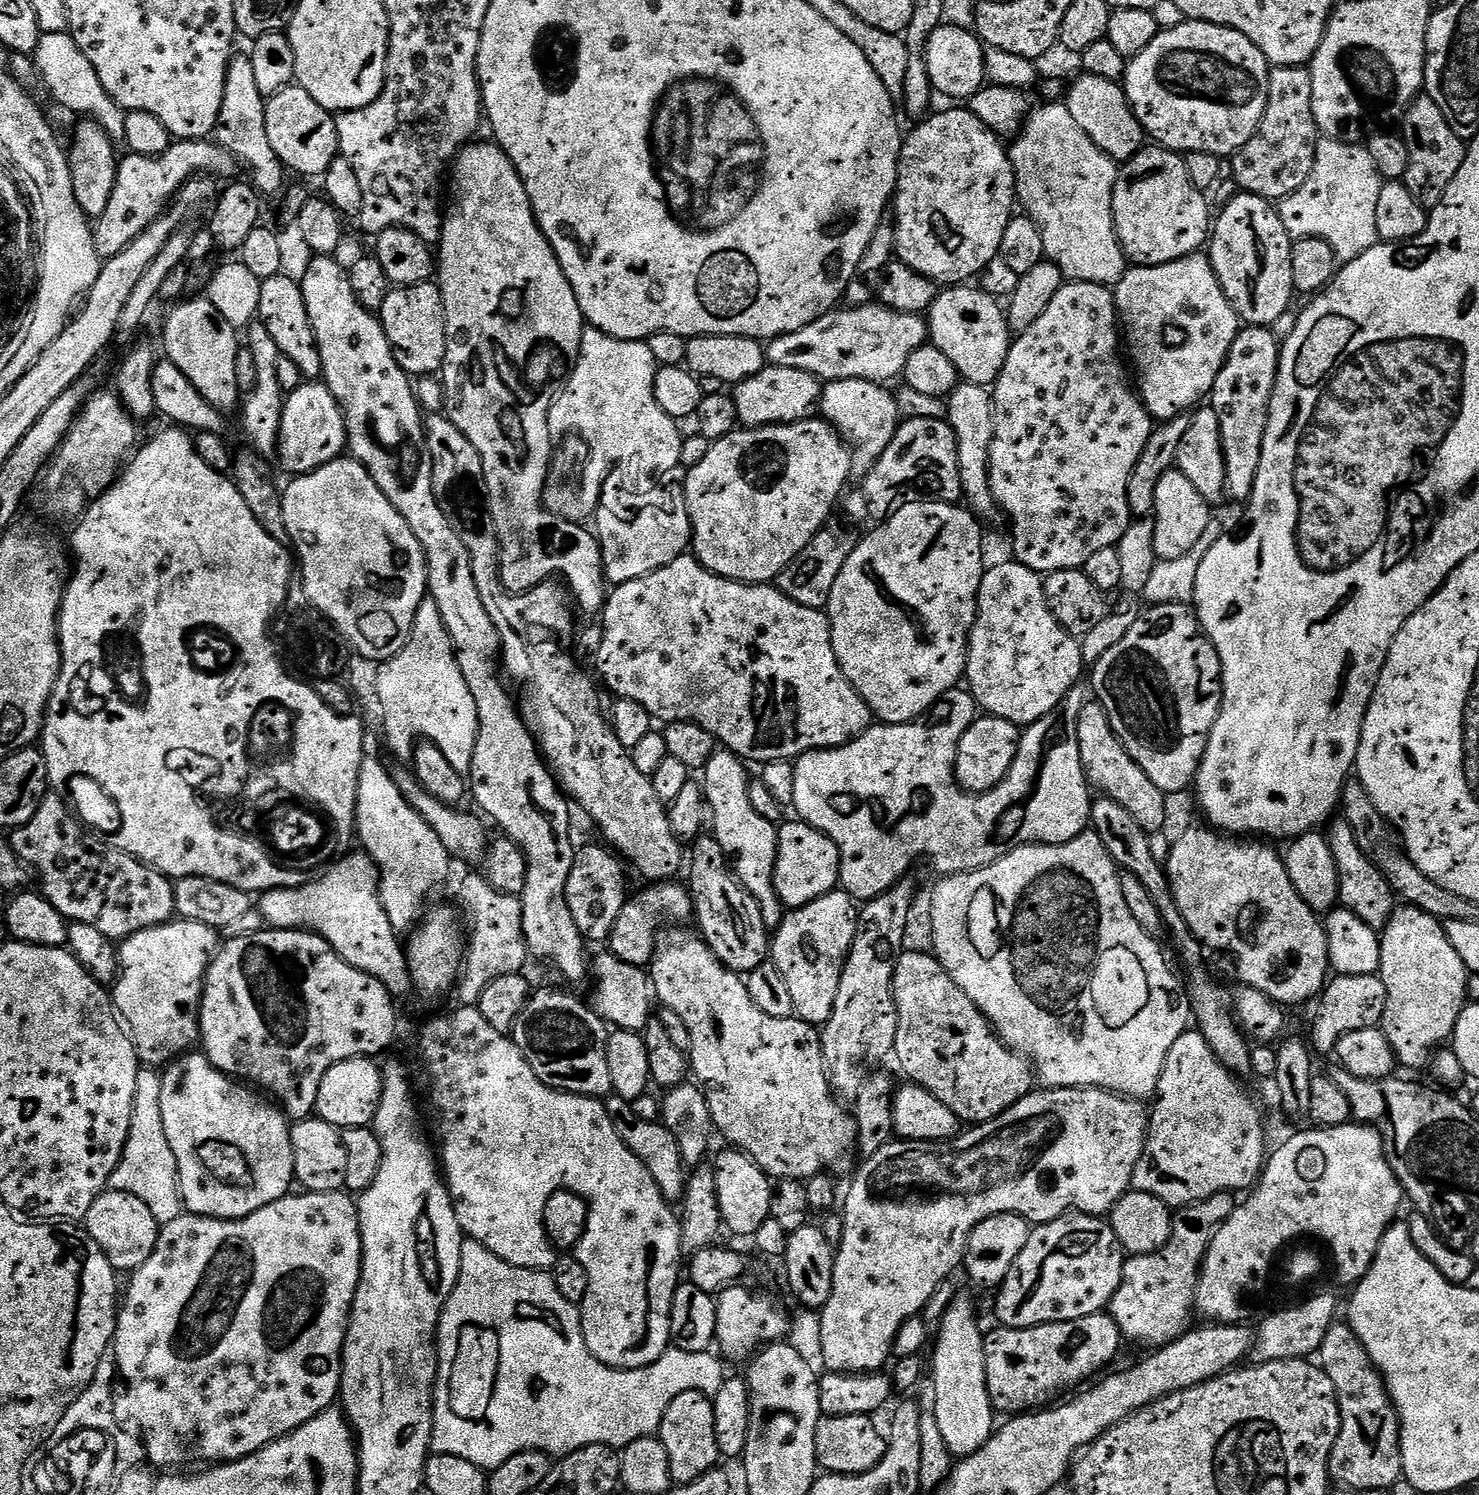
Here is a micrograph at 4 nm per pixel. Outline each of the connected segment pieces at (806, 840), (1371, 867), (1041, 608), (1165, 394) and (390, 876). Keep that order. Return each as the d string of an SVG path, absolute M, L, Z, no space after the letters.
M803 822L779 825L776 842L776 877L772 885L785 909L801 908L827 892L837 891L840 883L840 851L826 834Z
M1333 819L1327 828L1330 854L1334 854L1334 866L1338 870L1339 903L1358 918L1362 918L1366 926L1377 930L1384 929L1398 906L1398 897L1392 891L1387 876L1384 876L1382 870L1378 870L1371 858L1364 853L1362 846L1356 841L1356 832L1344 819Z
M1015 562L996 564L993 568L991 565L980 583L976 621L968 635L967 691L987 715L1009 720L1017 726L1030 726L1053 712L1069 690L1081 683L1080 671L1085 671L1086 665L1080 645L1081 641L1070 635L1049 610L1041 573Z
M1197 254L1153 268L1129 267L1120 283L1115 285L1114 295L1118 324L1127 351L1128 348L1132 351L1132 360L1136 363L1134 376L1138 381L1138 395L1153 421L1173 420L1176 416L1191 413L1203 401L1200 399L1211 393L1214 378L1218 378L1218 370L1222 370L1230 346L1242 327L1240 317L1229 304L1212 269L1211 259Z
M365 755L362 770L358 770L358 802L356 803L355 835L360 835L363 851L372 860L378 873L380 884L380 901L390 918L390 926L394 926L397 934L408 934L417 927L422 913L425 911L424 899L448 876L450 857L446 846L438 839L438 834L430 830L430 826L418 814L406 798L402 798L402 790L394 786L394 778L389 765L384 765L378 757Z

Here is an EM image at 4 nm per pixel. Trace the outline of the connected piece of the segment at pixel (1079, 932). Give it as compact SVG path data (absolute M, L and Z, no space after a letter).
M1085 830L1080 833L1078 838L1074 838L1070 842L1062 842L1061 844L1022 844L1020 847L1012 849L1000 860L995 860L990 866L976 868L972 872L958 872L955 876L945 876L939 882L941 884L932 892L932 940L936 943L934 955L942 967L950 974L950 978L954 978L957 986L968 995L970 1002L974 1002L974 1006L978 1006L978 1010L982 1010L984 1017L996 1029L996 1035L1013 1052L1031 1061L1039 1083L1041 1080L1041 1085L1044 1088L1104 1088L1108 1092L1116 1092L1120 1096L1127 1096L1130 1100L1151 1101L1156 1095L1156 1087L1166 1062L1166 1054L1170 1054L1170 1046L1174 1046L1174 1042L1178 1042L1178 1038L1182 1033L1189 1031L1190 1021L1193 1019L1192 1001L1189 1000L1185 985L1183 983L1180 985L1179 978L1172 973L1172 968L1168 965L1168 960L1164 957L1163 950L1156 945L1159 944L1157 937L1148 936L1146 930L1142 930L1142 926L1138 926L1137 920L1134 919L1134 914L1130 914L1129 908L1126 907L1126 898L1122 898L1122 886L1120 885L1118 867L1115 861L1112 860L1111 854L1107 852L1106 846L1096 836L1096 833L1092 830Z

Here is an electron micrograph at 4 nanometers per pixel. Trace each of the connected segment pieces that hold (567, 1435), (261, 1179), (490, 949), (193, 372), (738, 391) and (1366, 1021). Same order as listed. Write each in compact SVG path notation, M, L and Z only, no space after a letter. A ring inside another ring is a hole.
M465 1239L462 1246L460 1277L442 1310L436 1327L436 1357L438 1358L438 1370L436 1371L436 1389L432 1391L431 1451L466 1458L466 1462L474 1462L474 1466L485 1470L502 1466L502 1462L506 1462L506 1458L514 1458L514 1454L522 1454L526 1450L545 1452L547 1456L553 1458L569 1456L574 1450L582 1450L586 1446L595 1444L605 1444L622 1450L638 1438L656 1436L660 1431L662 1418L666 1414L666 1406L670 1406L670 1402L674 1402L674 1398L678 1398L678 1394L686 1394L686 1390L694 1390L713 1397L718 1394L718 1390L726 1379L725 1361L711 1351L687 1352L669 1347L668 1351L662 1354L662 1358L658 1358L658 1362L645 1368L627 1370L611 1368L598 1362L598 1358L594 1358L594 1354L590 1354L590 1350L586 1346L586 1338L582 1334L580 1325L580 1308L566 1302L566 1298L562 1298L562 1294L558 1294L558 1286L554 1286L551 1271L510 1266L510 1262L502 1262L502 1258L490 1254L490 1250L486 1250L486 1246L469 1239Z
M200 1050L176 1057L163 1069L162 1126L166 1126L166 1139L178 1162L180 1196L191 1215L209 1216L212 1220L241 1220L292 1192L296 1171L290 1121L275 1103L255 1094L260 1095L220 1072Z
M466 875L458 886L458 910L465 931L468 933L465 965L457 983L456 995L463 1007L479 1005L482 991L494 980L505 974L521 973L530 953L524 942L522 906L519 897L494 890L485 877ZM459 902L459 903L458 903Z
M207 298L201 300L181 299L179 302L173 303L172 308L168 312L168 317L164 320L164 348L162 344L163 355L170 362L174 362L174 366L178 366L178 370L182 370L182 374L186 374L186 378L190 378L190 382L194 385L194 390L198 390L198 394L202 394L202 398L206 398L206 402L210 402L210 406L214 406L221 414L229 414L241 407L242 393L238 386L238 354L242 347L242 340L236 337L238 328L231 325L214 308Z
M766 366L758 374L735 385L731 395L734 398L734 406L738 406L738 418L743 427L765 428L771 424L793 424L809 419L817 411L821 391L821 381L806 374L806 370Z
M1336 974L1325 984L1316 1006L1316 1017L1312 1020L1310 1044L1317 1053L1320 1051L1332 1054L1335 1053L1340 1039L1346 1034L1350 1034L1350 1030L1375 1028L1383 1021L1386 1010L1386 986L1382 986L1379 975L1342 976Z

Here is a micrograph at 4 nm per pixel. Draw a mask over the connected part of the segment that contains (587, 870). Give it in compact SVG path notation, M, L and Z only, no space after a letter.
M607 847L604 848L577 851L573 855L570 878L566 882L566 902L570 906L570 914L574 914L574 922L588 942L607 941L611 937L614 922L618 922L618 914L622 914L626 903L624 872L620 869L621 861Z

